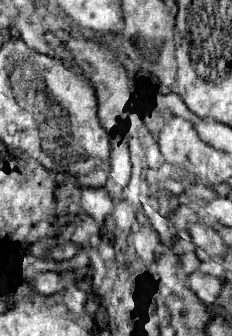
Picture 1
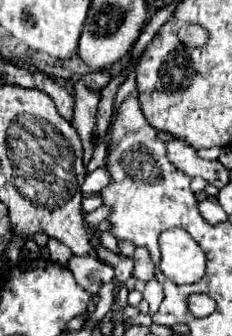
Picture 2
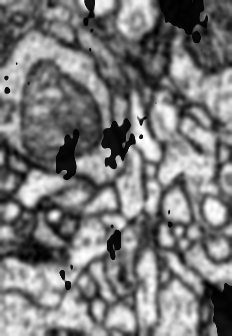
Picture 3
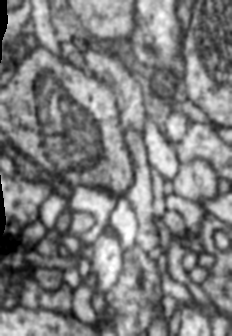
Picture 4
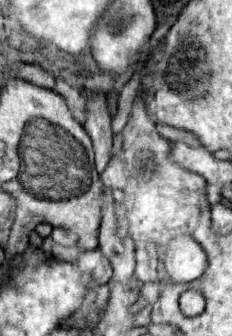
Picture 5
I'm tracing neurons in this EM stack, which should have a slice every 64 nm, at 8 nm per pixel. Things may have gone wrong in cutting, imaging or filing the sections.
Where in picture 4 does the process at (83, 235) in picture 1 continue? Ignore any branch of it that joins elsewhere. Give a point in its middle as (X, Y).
(81, 223)

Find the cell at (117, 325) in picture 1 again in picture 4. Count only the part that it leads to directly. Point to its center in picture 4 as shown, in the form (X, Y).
(131, 305)

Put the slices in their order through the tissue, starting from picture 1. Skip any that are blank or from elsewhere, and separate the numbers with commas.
1, 4, 3, 5, 2

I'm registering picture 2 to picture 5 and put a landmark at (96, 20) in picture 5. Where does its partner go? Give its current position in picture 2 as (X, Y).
(86, 27)

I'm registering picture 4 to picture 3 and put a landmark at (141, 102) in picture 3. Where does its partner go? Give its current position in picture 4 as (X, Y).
(151, 116)

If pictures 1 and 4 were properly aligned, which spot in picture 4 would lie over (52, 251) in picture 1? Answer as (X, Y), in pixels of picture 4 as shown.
(57, 248)

